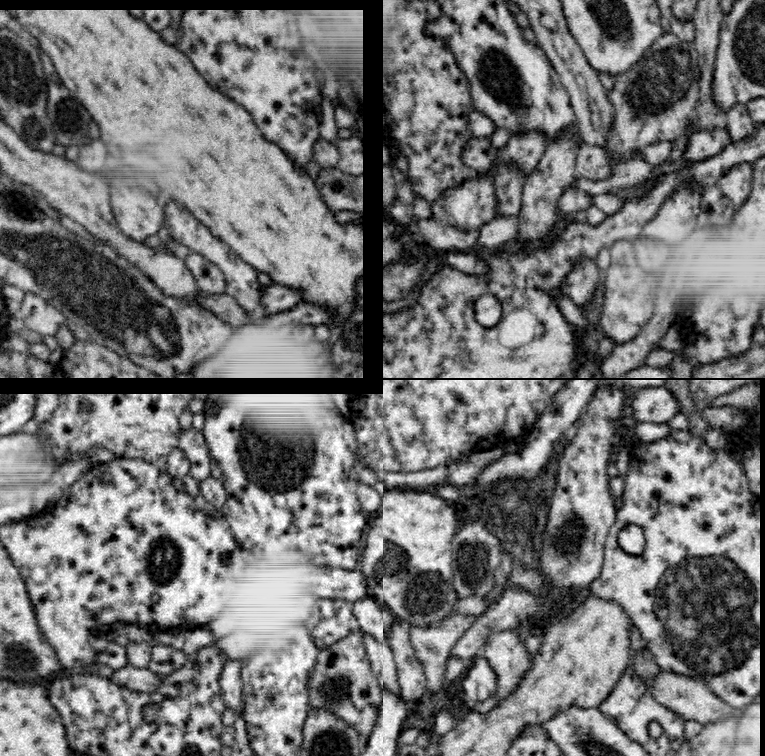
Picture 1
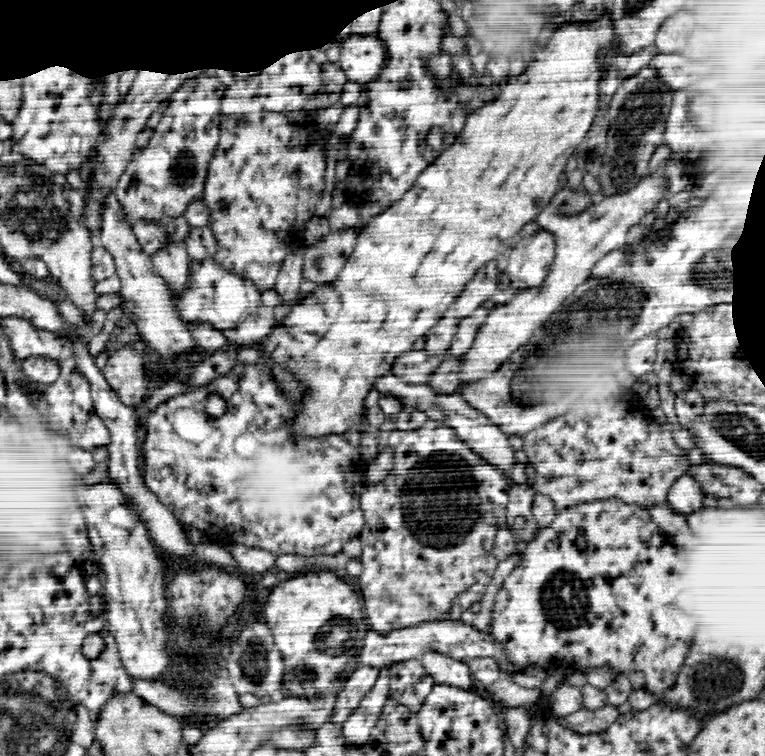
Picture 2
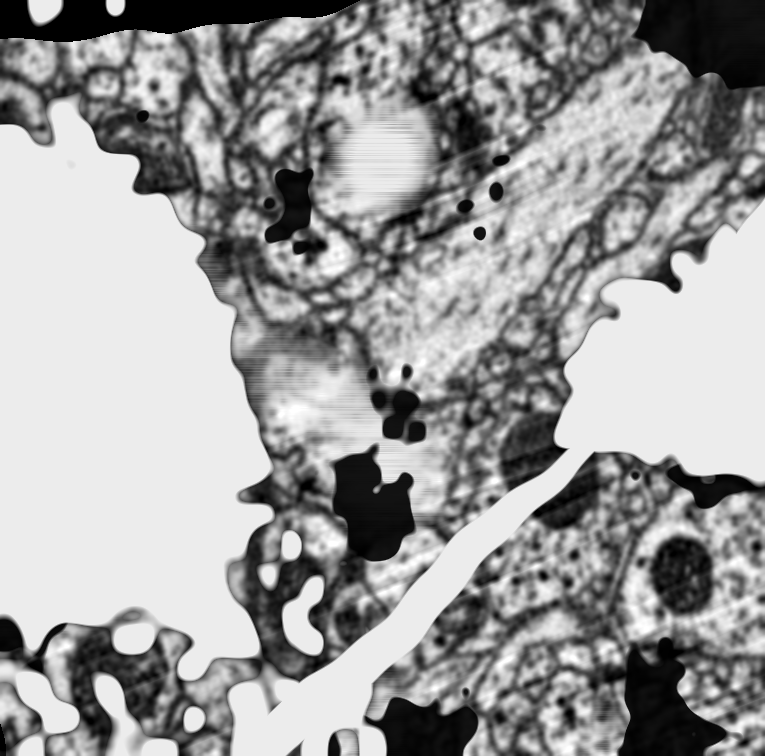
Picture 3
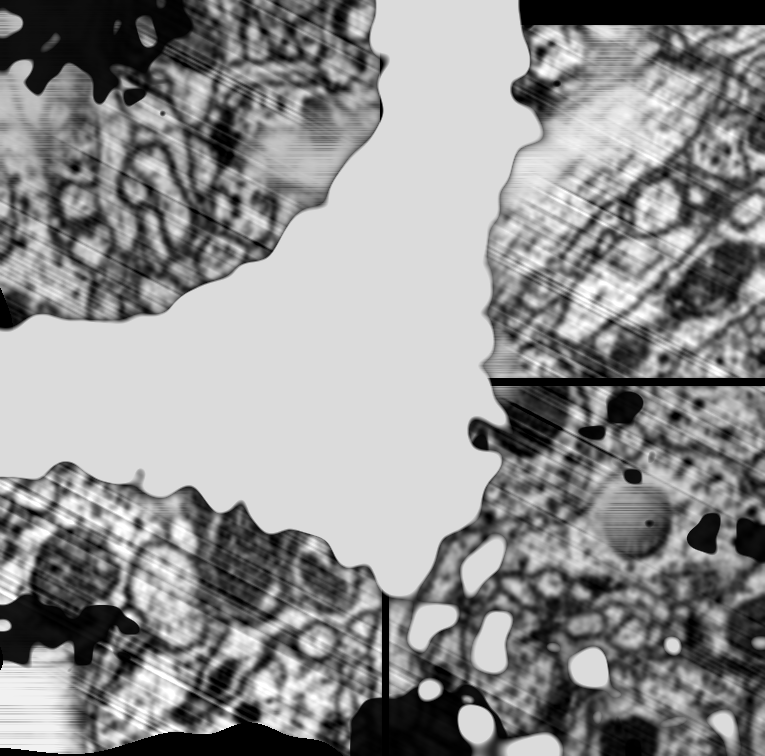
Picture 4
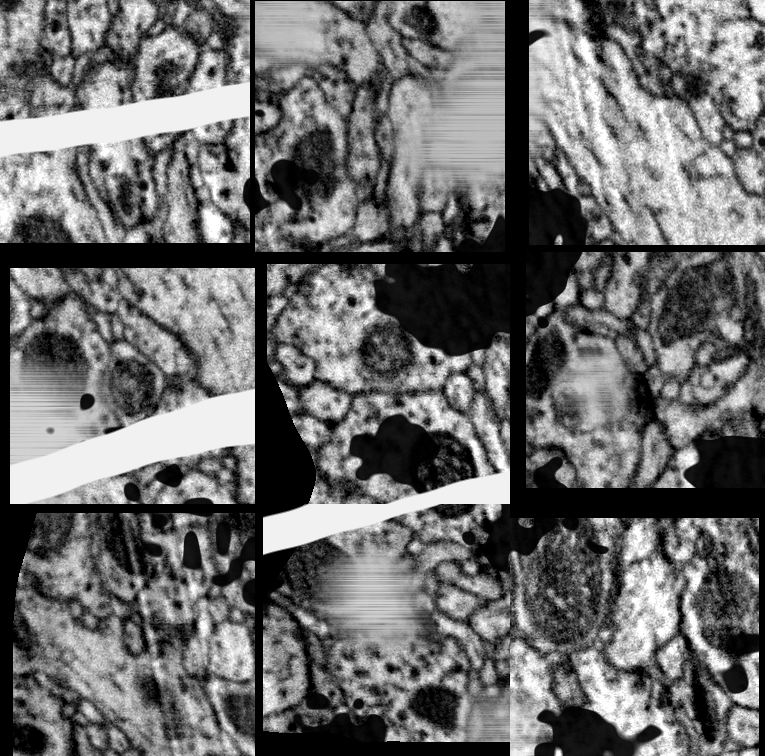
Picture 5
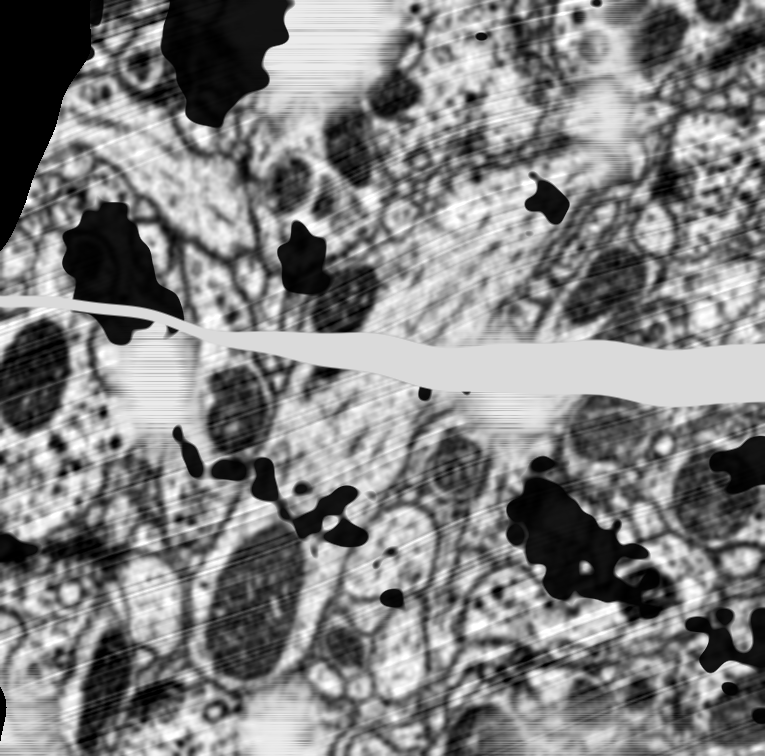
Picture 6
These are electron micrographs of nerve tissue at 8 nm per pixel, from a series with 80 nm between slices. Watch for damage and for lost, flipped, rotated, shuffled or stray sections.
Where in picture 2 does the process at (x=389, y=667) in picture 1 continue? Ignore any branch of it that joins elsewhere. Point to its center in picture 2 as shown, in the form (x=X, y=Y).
(x=357, y=728)

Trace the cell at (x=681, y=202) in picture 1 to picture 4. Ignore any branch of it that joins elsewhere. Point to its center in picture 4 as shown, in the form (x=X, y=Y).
(x=178, y=218)

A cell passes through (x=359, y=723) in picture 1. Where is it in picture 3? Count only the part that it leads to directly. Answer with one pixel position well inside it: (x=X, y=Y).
(x=503, y=721)

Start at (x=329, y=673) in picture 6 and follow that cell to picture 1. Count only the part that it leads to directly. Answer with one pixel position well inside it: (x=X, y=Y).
(x=480, y=684)

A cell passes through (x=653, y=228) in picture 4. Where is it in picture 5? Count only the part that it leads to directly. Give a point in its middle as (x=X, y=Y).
(x=233, y=655)

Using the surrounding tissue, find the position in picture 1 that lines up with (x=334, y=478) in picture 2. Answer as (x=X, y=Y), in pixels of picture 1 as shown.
(x=380, y=412)

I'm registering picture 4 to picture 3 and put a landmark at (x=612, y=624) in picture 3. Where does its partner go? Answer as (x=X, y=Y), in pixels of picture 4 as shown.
(x=556, y=556)

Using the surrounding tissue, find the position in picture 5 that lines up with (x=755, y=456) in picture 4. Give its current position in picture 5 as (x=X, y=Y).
(x=333, y=383)

